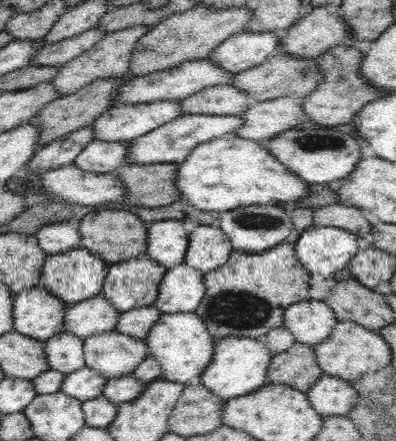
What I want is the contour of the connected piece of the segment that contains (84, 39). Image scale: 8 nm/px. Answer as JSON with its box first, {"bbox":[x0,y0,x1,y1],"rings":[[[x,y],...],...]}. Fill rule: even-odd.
{"bbox":[30,28,107,66],"rings":[[[90,28],[71,38],[44,45],[34,57],[30,64],[42,66],[62,66],[71,59],[78,57],[81,53],[92,49],[107,33],[100,28]]]}

